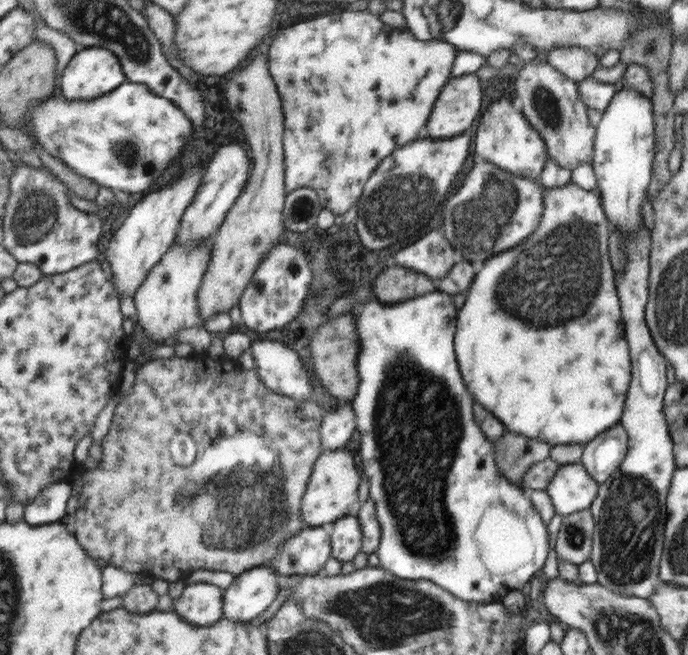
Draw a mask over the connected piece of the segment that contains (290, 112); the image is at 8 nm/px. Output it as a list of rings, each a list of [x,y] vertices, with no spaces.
[[[343,11],[341,14],[309,20],[295,24],[287,30],[281,30],[279,36],[275,38],[267,49],[270,62],[270,72],[276,79],[278,90],[282,98],[282,106],[285,113],[285,167],[286,167],[286,190],[291,193],[299,188],[312,188],[320,196],[321,204],[324,209],[328,209],[333,215],[343,214],[352,205],[357,204],[360,194],[364,190],[364,183],[373,174],[385,157],[389,157],[397,146],[405,145],[411,140],[415,141],[419,130],[425,126],[425,120],[429,116],[429,110],[445,84],[449,76],[453,61],[456,56],[456,47],[448,42],[439,39],[417,39],[407,30],[392,29],[384,23],[378,23],[378,19],[364,11]]]

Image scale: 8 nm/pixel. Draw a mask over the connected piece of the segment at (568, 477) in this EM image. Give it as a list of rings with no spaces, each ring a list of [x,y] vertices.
[[[579,462],[560,465],[544,491],[551,502],[554,514],[564,517],[591,509],[597,494],[597,484],[595,479],[583,470],[583,464]]]

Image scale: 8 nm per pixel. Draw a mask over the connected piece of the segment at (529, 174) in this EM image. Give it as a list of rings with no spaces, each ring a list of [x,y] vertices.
[[[501,98],[490,103],[487,112],[481,114],[481,122],[477,124],[475,134],[473,148],[479,157],[485,158],[485,162],[518,177],[536,180],[540,176],[545,162],[544,139],[539,138],[539,131],[525,118],[514,101]]]

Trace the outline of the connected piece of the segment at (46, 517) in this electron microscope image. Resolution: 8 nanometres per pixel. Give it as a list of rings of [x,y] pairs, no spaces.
[[[55,482],[47,486],[34,502],[25,506],[25,521],[31,526],[43,526],[60,522],[67,514],[67,504],[73,490],[69,482]]]

